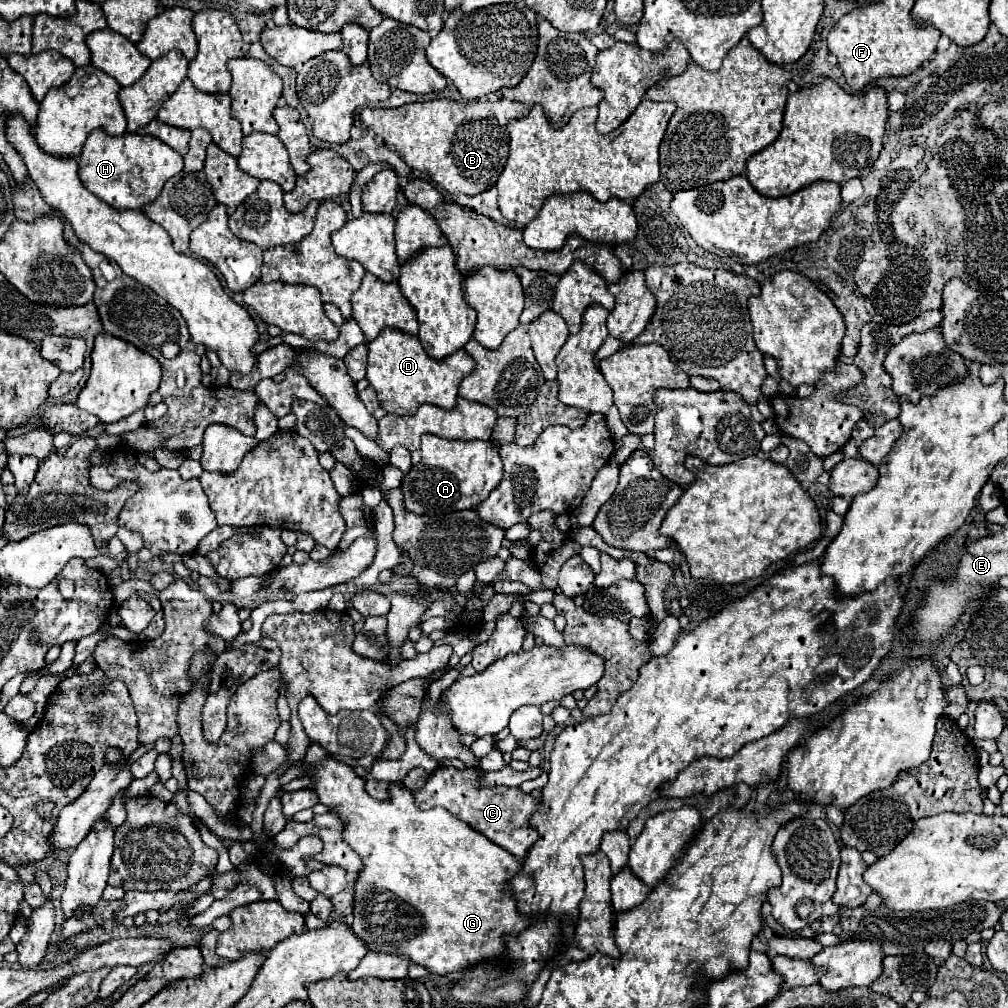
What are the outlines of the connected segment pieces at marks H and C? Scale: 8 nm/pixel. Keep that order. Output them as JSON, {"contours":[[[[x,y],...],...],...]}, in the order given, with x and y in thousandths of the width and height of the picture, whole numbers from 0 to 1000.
{"contours":[[[[94,129],[86,137],[82,151],[78,155],[78,175],[80,181],[100,198],[116,208],[138,208],[150,202],[162,183],[182,169],[182,155],[174,151],[168,143],[154,135],[128,133],[108,135],[104,129]]],[[[449,760],[434,762],[426,770],[424,778],[416,786],[412,786],[412,796],[418,804],[430,802],[430,800],[439,800],[451,812],[459,813],[461,817],[465,817],[467,821],[471,821],[473,825],[477,825],[479,829],[483,829],[485,833],[489,833],[491,837],[495,837],[497,841],[501,841],[515,853],[523,847],[523,841],[533,833],[533,825],[529,821],[525,821],[523,813],[525,813],[527,806],[531,806],[535,794],[521,788],[515,780],[511,780],[511,782],[505,782],[505,780],[479,782],[473,776],[471,762],[463,762],[459,766],[455,766]]]]}

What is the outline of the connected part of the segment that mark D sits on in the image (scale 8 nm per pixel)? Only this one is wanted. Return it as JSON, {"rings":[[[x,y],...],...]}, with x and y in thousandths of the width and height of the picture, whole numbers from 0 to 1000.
{"rings":[[[382,325],[366,345],[366,363],[364,363],[364,377],[372,385],[378,403],[388,411],[410,411],[416,401],[432,401],[438,405],[451,405],[453,399],[453,385],[459,373],[469,367],[471,359],[463,349],[457,345],[439,357],[428,355],[414,333],[396,329],[392,325]]]}

